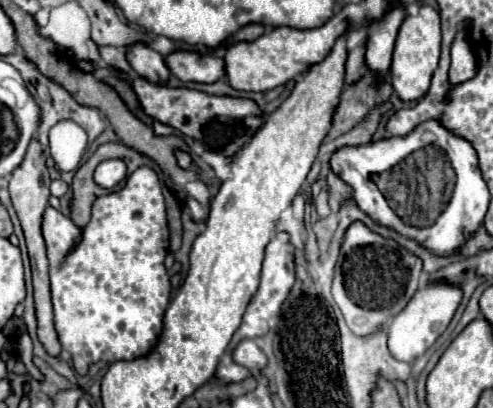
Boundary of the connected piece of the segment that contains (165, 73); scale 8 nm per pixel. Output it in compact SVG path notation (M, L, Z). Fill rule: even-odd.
M141 41L127 47L127 61L137 71L137 75L143 79L149 79L149 81L161 83L161 85L165 85L169 79L169 69L165 65L163 55L149 49Z

